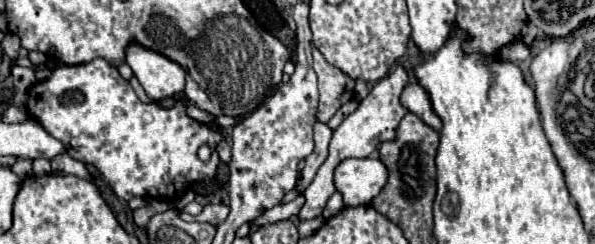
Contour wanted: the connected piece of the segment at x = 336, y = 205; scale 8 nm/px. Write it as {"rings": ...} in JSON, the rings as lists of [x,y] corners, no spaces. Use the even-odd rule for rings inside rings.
{"rings":[[[335,192],[335,194],[329,198],[329,202],[327,202],[325,210],[323,210],[323,218],[329,220],[329,218],[333,218],[337,212],[341,212],[343,208],[345,208],[345,204],[343,204],[343,200],[341,200],[341,194]]]}

